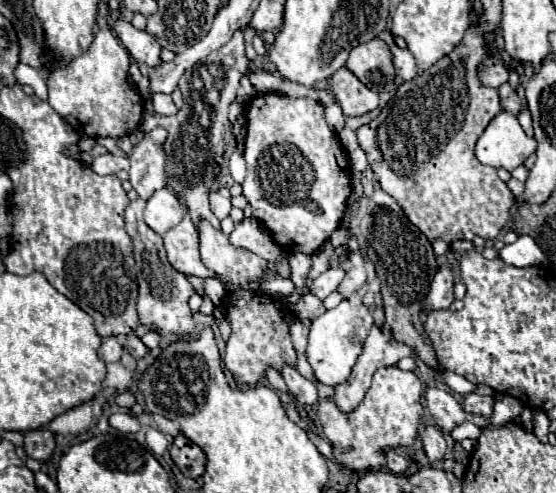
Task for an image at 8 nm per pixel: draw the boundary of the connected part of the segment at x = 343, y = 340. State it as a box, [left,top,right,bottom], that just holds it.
[307,300,373,386]

